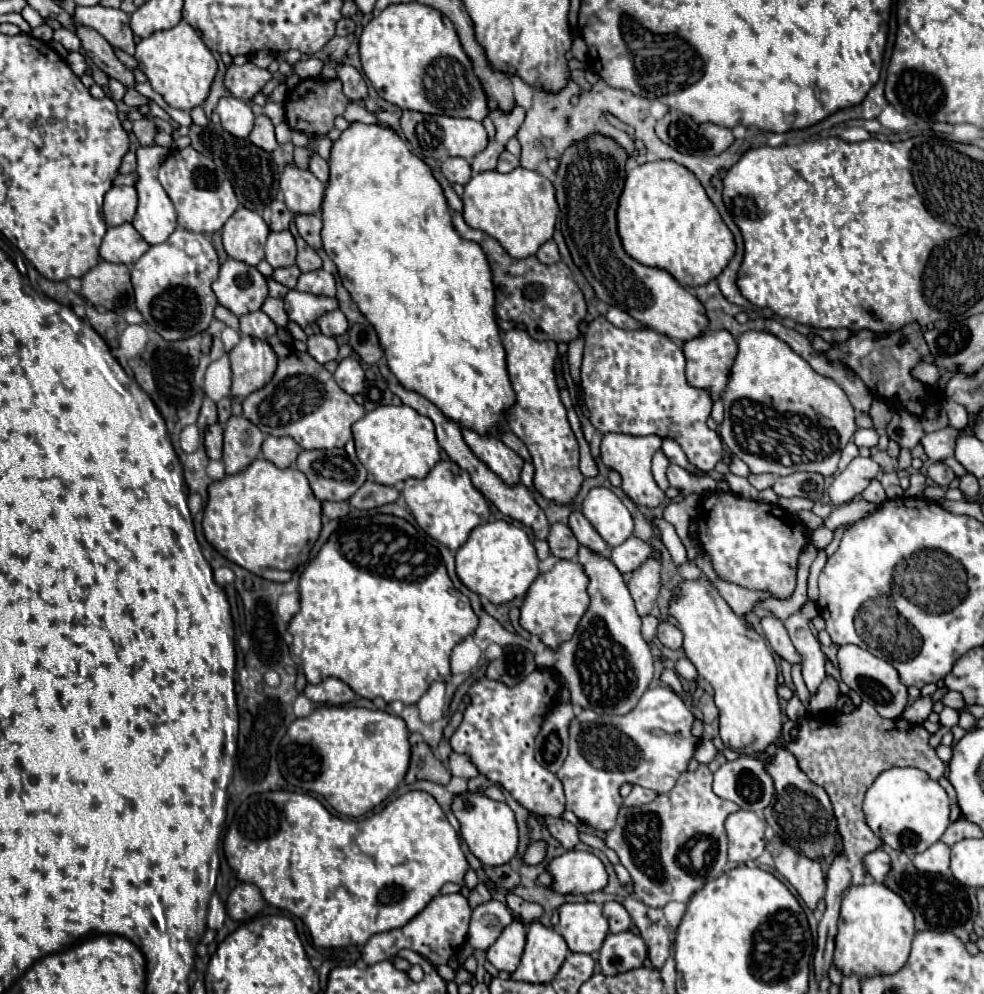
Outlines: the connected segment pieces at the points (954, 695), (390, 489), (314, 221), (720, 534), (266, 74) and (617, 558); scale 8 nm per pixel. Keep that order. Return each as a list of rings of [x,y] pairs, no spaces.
[[[952,690],[942,698],[942,702],[944,702],[944,706],[950,706],[954,710],[962,710],[966,706],[964,698],[960,696],[960,692],[952,692]]]
[[[366,480],[356,490],[356,494],[350,498],[350,504],[360,510],[370,510],[370,508],[376,508],[376,506],[382,506],[388,502],[396,502],[398,496],[400,496],[400,492],[394,486],[382,486],[372,480]]]
[[[310,214],[310,216],[296,216],[296,226],[300,236],[316,250],[322,250],[322,238],[320,238],[320,230],[322,230],[322,218],[318,214]]]
[[[732,492],[710,494],[708,498],[704,498],[702,514],[698,518],[698,538],[702,546],[706,548],[706,552],[712,556],[714,570],[720,578],[748,590],[768,592],[780,600],[786,600],[792,596],[796,588],[798,556],[802,548],[808,544],[808,536],[806,536],[806,528],[798,520],[794,520],[790,514],[786,514],[780,506],[744,500]]]
[[[246,62],[244,66],[230,64],[224,76],[224,88],[236,98],[252,100],[271,78],[271,73],[267,69],[258,68],[252,62]]]
[[[630,536],[626,542],[612,548],[612,554],[610,554],[610,560],[616,564],[616,568],[620,572],[634,572],[648,558],[658,560],[660,554],[648,542],[636,538],[636,536]]]

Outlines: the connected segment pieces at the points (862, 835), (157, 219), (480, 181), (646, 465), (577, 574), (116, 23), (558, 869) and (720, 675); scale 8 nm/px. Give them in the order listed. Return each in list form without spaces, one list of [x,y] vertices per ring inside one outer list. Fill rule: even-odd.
[[[860,704],[852,712],[844,712],[842,724],[826,724],[822,720],[804,718],[798,728],[798,736],[786,744],[786,750],[798,760],[800,770],[818,786],[822,786],[834,806],[834,816],[838,820],[838,832],[842,836],[844,850],[834,858],[826,876],[826,910],[818,922],[818,950],[814,956],[816,978],[828,972],[834,952],[834,934],[840,914],[842,896],[850,886],[865,882],[864,857],[876,848],[884,848],[884,842],[872,834],[864,820],[862,802],[868,786],[876,780],[880,772],[890,766],[916,766],[930,774],[932,780],[938,780],[946,772],[946,764],[936,756],[936,750],[928,744],[930,732],[920,724],[910,724],[904,718],[884,720],[870,704]]]
[[[140,146],[136,156],[138,156],[138,170],[136,170],[138,180],[136,180],[134,186],[136,186],[136,192],[138,192],[138,210],[136,210],[136,216],[134,216],[132,224],[148,244],[160,244],[178,228],[174,204],[170,202],[168,194],[164,192],[162,184],[158,182],[158,168],[166,160],[168,150],[162,148],[162,146],[148,146],[148,148]]]
[[[518,166],[508,174],[496,170],[480,172],[470,178],[462,194],[464,220],[468,226],[494,236],[512,258],[528,258],[552,238],[558,204],[552,182],[534,170]]]
[[[608,432],[602,436],[602,462],[622,476],[622,490],[636,502],[644,506],[658,506],[664,500],[664,492],[656,486],[650,470],[652,454],[660,448],[660,436],[624,436],[620,432]]]
[[[558,560],[552,570],[540,574],[530,586],[524,606],[520,608],[520,624],[530,634],[538,634],[546,646],[556,648],[560,642],[566,642],[574,634],[582,614],[588,610],[590,598],[586,588],[588,576],[584,576],[584,568],[580,568],[580,562]]]
[[[100,4],[88,8],[76,6],[74,20],[100,32],[114,48],[122,48],[128,54],[134,52],[134,34],[130,30],[130,16],[126,12]]]
[[[568,850],[548,864],[554,876],[552,890],[560,894],[590,894],[608,884],[608,872],[602,860],[588,850]]]
[[[700,576],[698,580],[684,580],[680,584],[680,592],[670,600],[670,614],[678,620],[684,634],[686,656],[716,692],[714,700],[720,710],[722,744],[764,760],[766,746],[776,742],[782,732],[780,704],[776,694],[778,672],[766,640],[748,626],[744,616],[734,614],[706,576]]]

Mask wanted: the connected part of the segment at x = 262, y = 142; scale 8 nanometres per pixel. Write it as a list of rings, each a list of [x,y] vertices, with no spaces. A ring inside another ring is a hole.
[[[260,114],[256,116],[256,124],[254,124],[254,130],[250,132],[248,136],[252,140],[252,144],[256,144],[258,148],[264,148],[266,152],[274,152],[278,148],[278,142],[276,142],[276,136],[274,136],[274,124],[268,116]]]

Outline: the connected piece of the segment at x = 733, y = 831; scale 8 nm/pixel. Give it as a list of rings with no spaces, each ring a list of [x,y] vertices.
[[[748,810],[734,812],[726,820],[728,832],[728,858],[732,862],[750,862],[764,852],[766,822]]]

